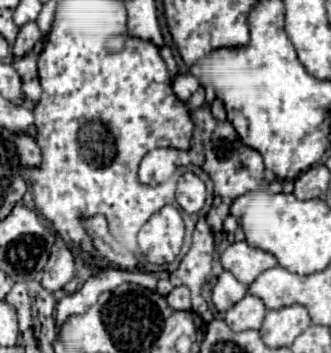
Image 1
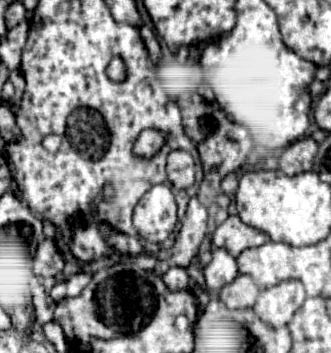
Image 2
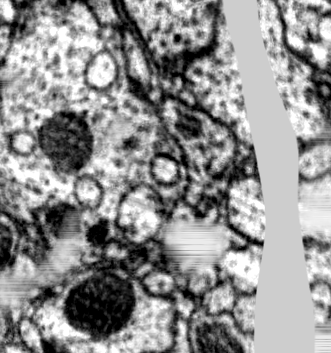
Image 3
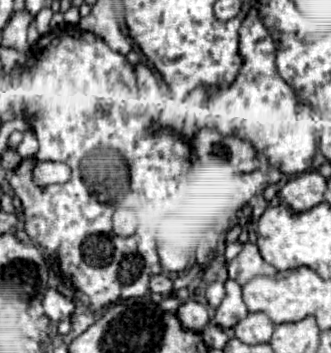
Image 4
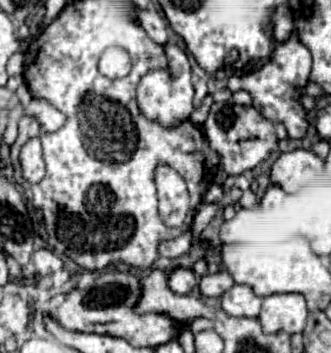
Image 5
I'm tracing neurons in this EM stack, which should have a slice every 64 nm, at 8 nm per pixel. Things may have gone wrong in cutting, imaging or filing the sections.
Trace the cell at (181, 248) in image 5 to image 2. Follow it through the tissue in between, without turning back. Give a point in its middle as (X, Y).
(121, 242)

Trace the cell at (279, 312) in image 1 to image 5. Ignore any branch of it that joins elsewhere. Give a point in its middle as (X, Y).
(280, 313)

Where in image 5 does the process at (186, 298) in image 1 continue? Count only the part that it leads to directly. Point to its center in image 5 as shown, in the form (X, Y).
(182, 282)

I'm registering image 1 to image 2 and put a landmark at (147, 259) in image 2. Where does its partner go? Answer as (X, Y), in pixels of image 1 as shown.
(152, 280)

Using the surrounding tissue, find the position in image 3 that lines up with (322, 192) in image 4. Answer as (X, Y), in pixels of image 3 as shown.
(328, 164)

